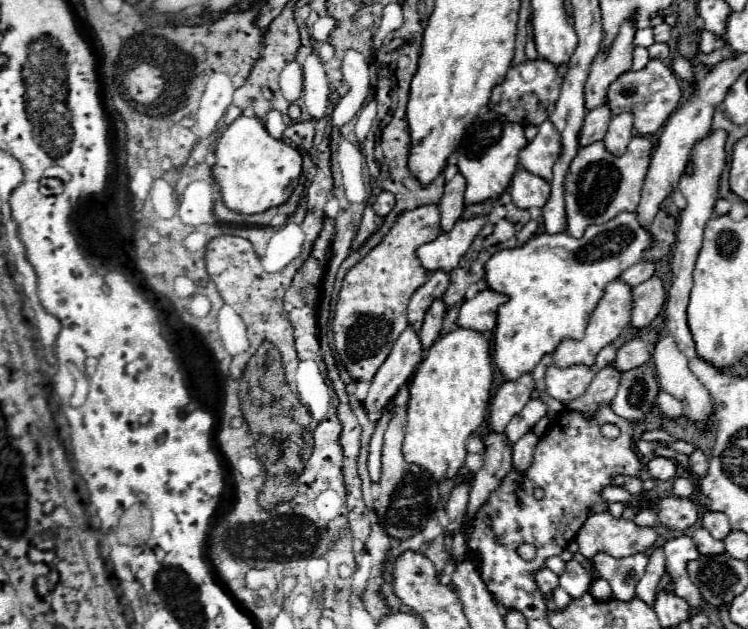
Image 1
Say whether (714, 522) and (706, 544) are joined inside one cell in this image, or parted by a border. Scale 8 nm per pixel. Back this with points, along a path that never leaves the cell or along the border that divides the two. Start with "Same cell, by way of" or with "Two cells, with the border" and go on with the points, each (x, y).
Two cells, with the border (699, 524), (702, 527), (704, 527), (704, 529), (707, 529), (712, 534), (712, 537), (724, 540)

